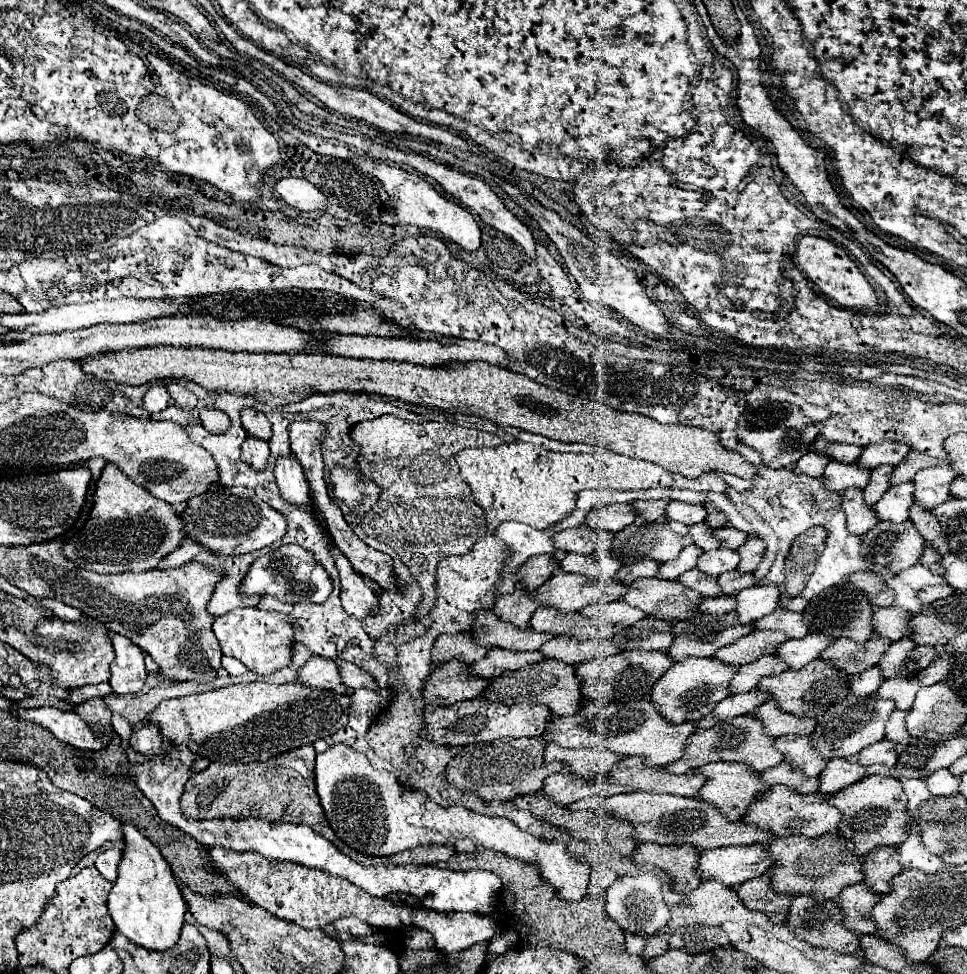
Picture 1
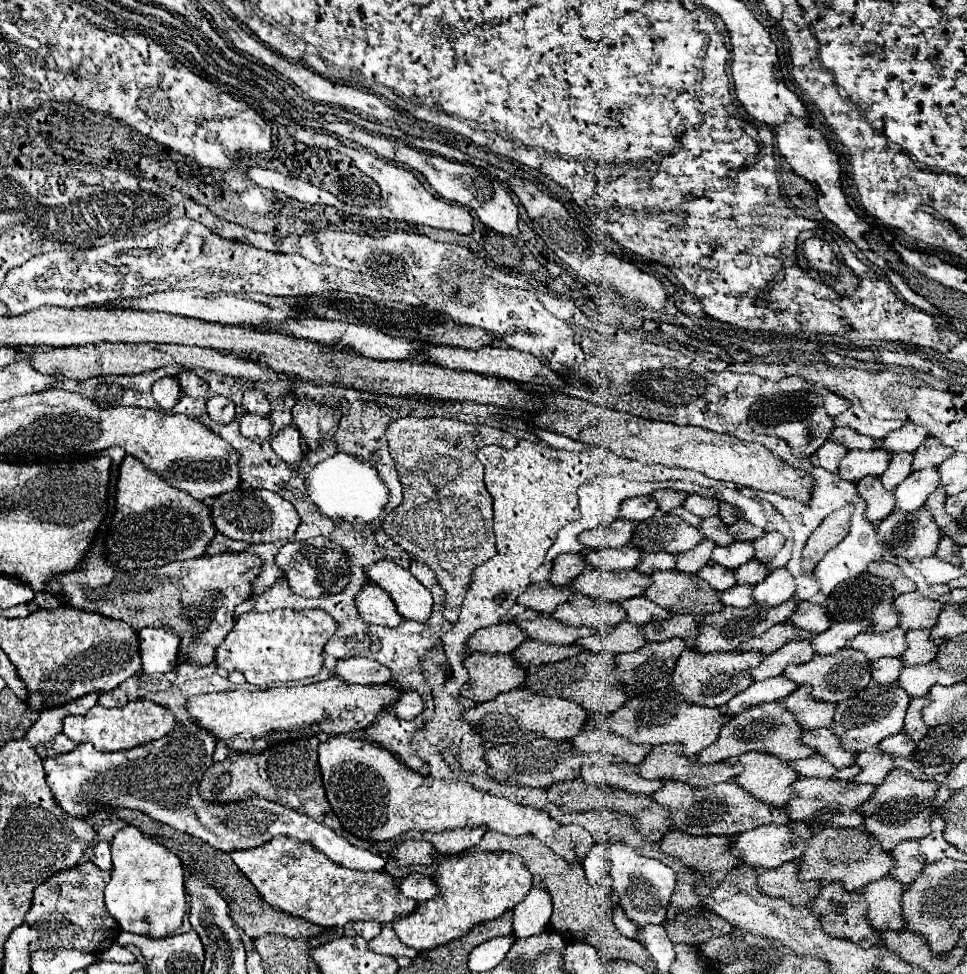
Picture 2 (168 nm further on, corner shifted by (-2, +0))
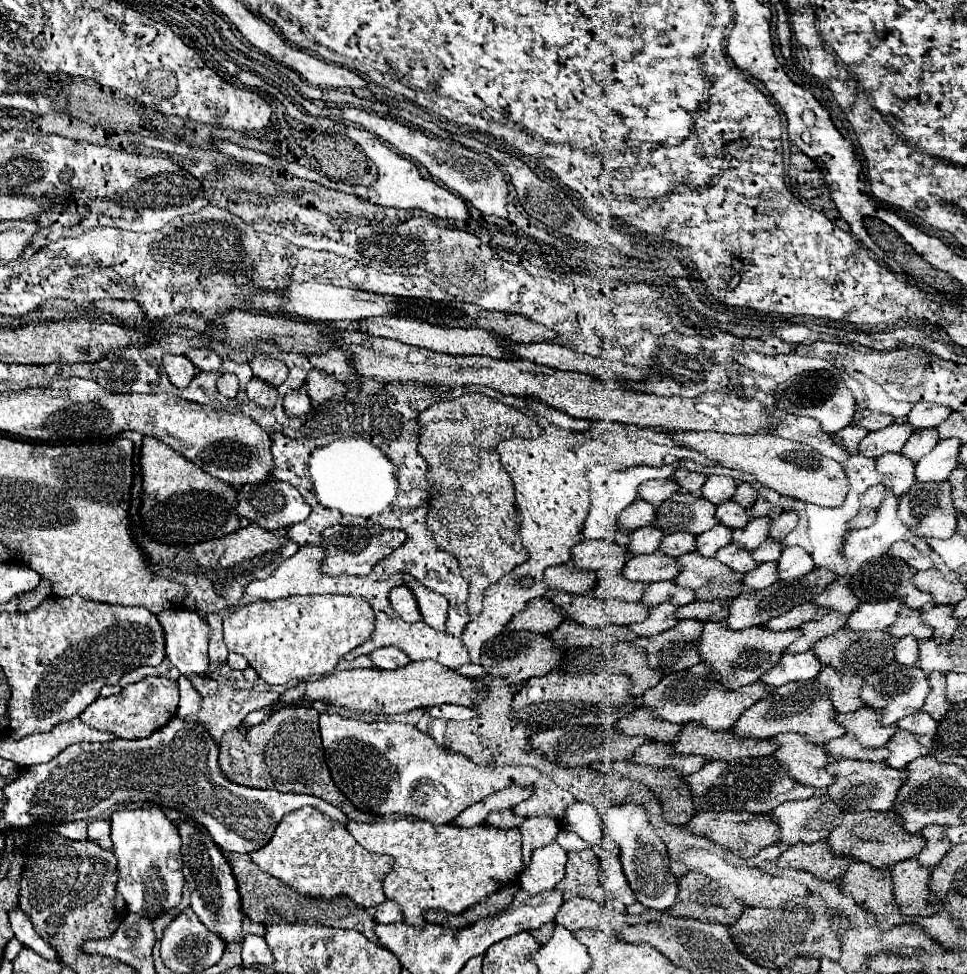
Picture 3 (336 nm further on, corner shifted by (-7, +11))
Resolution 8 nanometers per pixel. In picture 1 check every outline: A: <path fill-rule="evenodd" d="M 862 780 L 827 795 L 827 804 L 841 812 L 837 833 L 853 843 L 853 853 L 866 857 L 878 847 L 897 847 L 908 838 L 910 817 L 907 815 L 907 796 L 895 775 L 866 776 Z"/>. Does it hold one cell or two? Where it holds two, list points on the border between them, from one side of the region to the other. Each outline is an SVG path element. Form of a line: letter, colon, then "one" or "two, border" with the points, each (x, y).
A: one

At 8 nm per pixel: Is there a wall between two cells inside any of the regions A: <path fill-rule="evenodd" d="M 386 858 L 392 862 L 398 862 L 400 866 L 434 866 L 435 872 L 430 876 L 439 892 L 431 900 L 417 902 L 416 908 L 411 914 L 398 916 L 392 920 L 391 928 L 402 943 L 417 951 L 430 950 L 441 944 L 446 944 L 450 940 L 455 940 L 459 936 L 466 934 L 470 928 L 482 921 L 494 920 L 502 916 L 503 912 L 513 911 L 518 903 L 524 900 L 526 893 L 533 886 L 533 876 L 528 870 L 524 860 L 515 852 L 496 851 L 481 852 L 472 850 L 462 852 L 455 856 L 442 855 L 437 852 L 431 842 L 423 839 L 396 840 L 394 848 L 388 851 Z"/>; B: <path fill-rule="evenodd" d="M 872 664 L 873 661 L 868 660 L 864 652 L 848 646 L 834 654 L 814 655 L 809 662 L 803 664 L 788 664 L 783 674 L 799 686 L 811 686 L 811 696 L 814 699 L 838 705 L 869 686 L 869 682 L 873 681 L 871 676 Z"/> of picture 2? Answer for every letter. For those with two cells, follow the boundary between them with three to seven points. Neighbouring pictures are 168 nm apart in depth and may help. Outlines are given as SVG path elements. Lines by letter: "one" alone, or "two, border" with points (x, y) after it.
A: one
B: one

